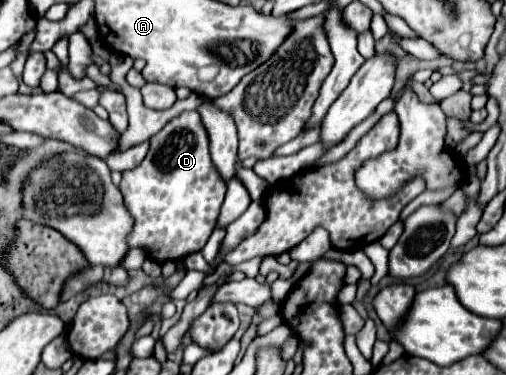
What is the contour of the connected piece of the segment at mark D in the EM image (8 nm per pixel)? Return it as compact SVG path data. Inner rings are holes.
M182 111L150 139L152 145L144 161L122 173L120 191L134 219L128 247L140 247L158 265L202 251L216 227L226 183L210 159L206 137L200 115Z

